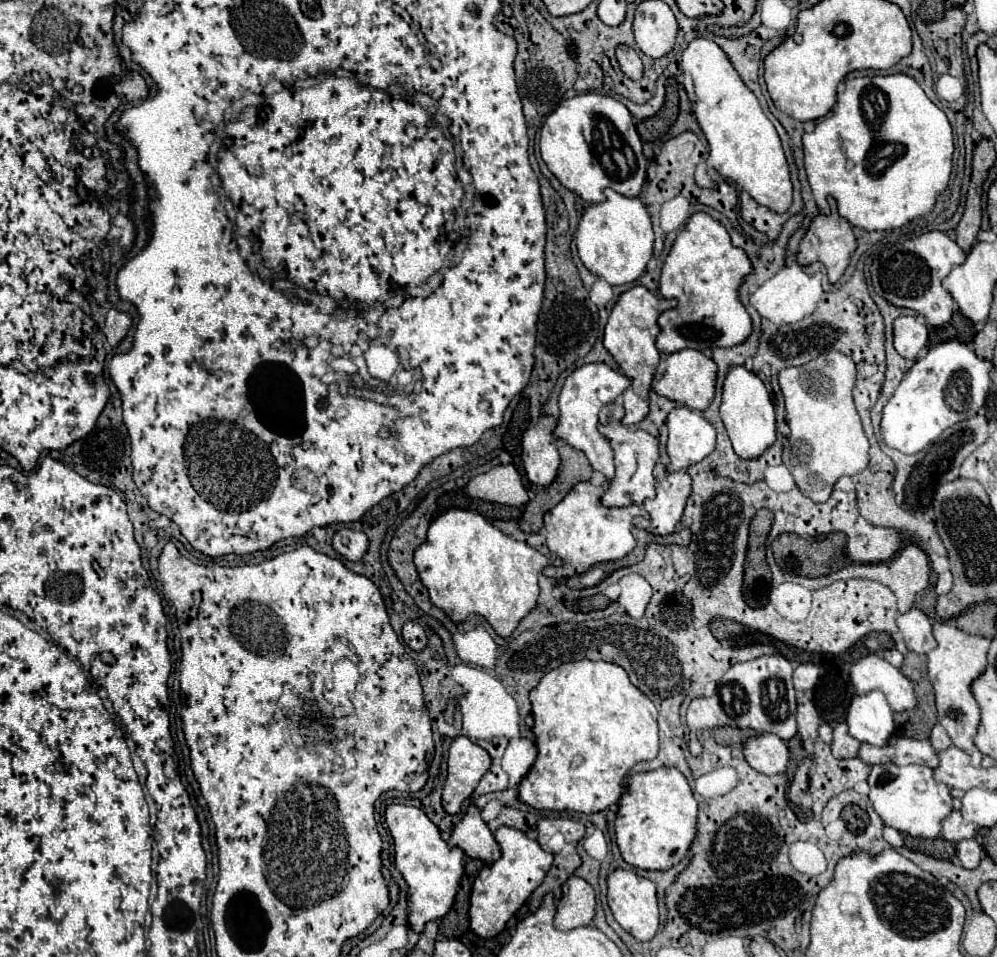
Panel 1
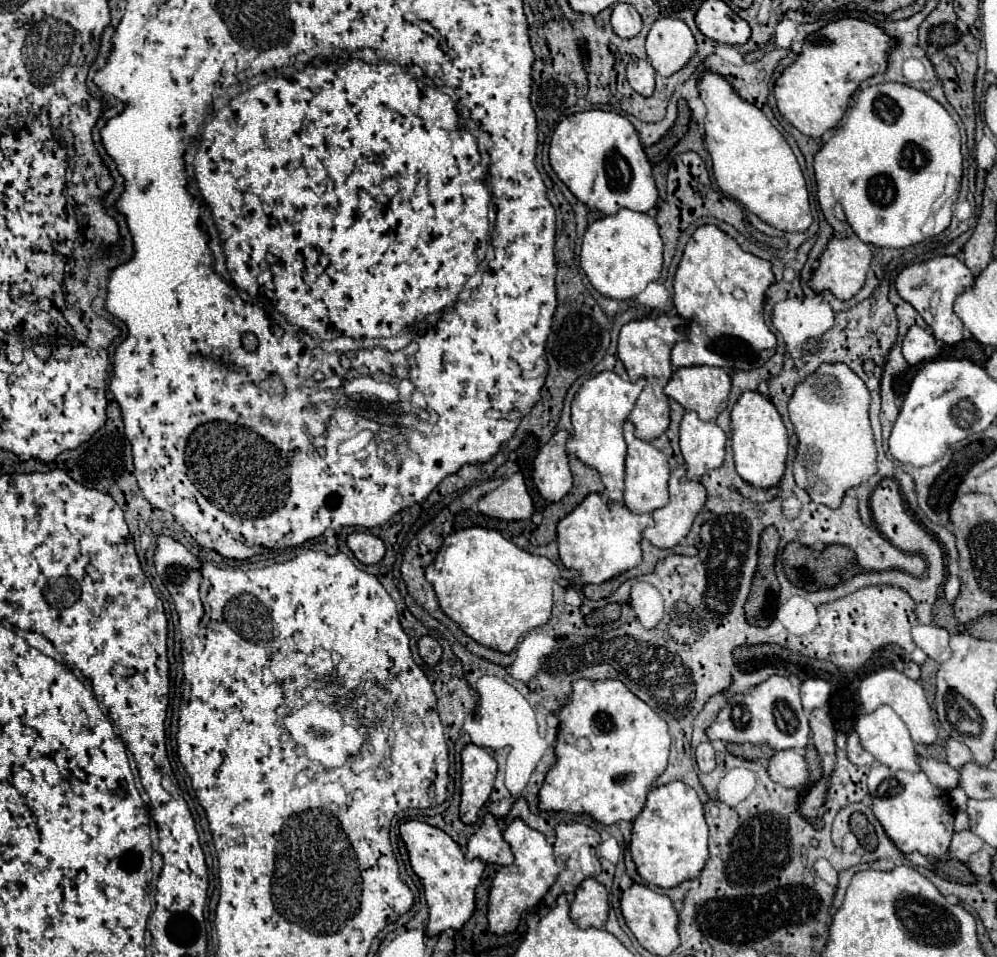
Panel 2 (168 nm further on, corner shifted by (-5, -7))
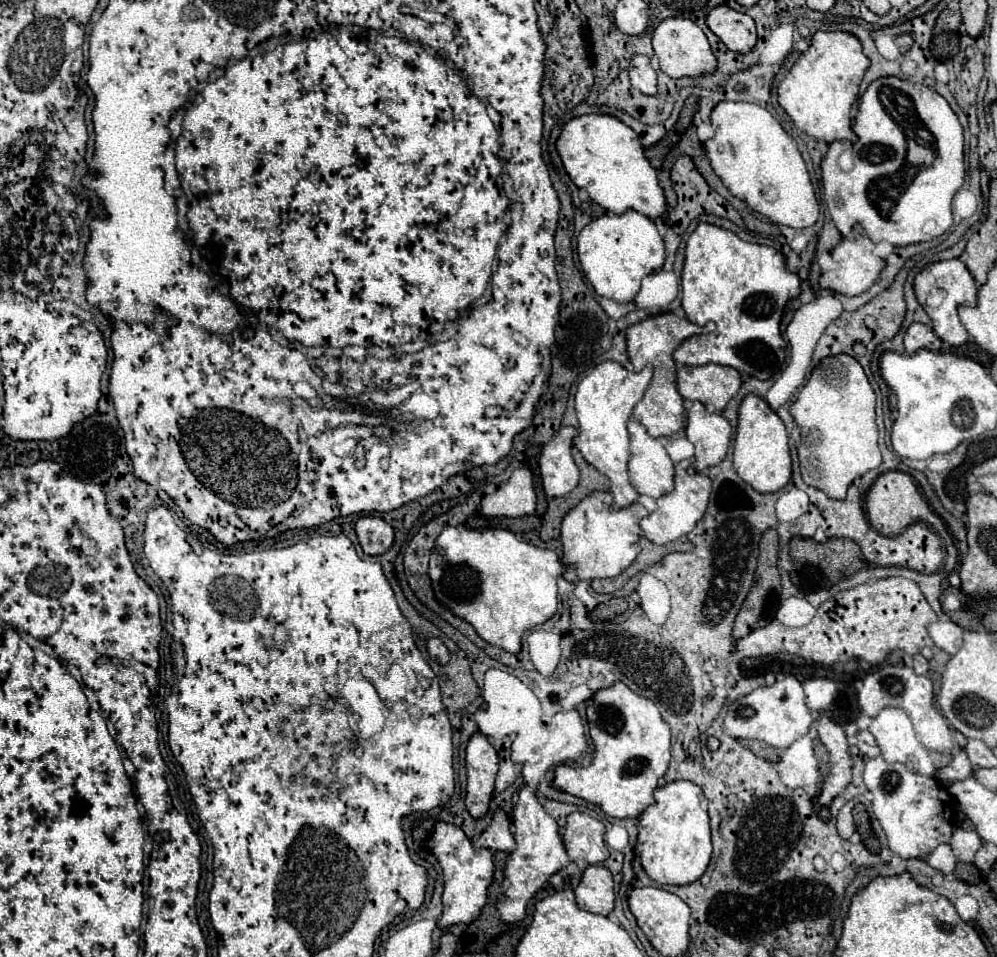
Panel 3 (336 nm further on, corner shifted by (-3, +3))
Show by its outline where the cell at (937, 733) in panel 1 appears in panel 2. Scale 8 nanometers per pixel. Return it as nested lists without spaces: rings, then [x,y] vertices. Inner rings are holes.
[[[949,738],[949,740],[945,742],[945,752],[947,752],[947,764],[953,766],[953,768],[957,768],[957,770],[959,770],[965,762],[971,762],[971,760],[973,760],[971,754],[969,754],[969,748],[967,748],[965,744],[953,740],[953,738]]]

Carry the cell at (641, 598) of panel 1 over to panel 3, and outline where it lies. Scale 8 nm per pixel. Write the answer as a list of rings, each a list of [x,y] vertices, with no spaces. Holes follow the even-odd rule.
[[[641,574],[637,592],[641,598],[641,608],[647,614],[647,618],[655,624],[663,624],[671,612],[667,586],[651,574]]]

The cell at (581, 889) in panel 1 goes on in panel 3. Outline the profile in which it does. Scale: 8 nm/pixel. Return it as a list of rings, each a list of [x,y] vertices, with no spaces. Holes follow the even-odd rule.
[[[603,864],[589,866],[583,872],[579,886],[575,888],[575,898],[577,898],[579,908],[607,916],[615,906],[613,886],[615,886],[613,876]]]

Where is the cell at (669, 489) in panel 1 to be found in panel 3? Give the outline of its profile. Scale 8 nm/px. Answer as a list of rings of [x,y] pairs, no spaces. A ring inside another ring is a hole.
[[[679,462],[675,466],[675,490],[657,498],[657,512],[649,514],[647,518],[641,520],[643,534],[653,542],[653,544],[667,544],[673,542],[681,536],[687,536],[695,524],[703,518],[711,494],[711,480],[699,472],[689,472],[689,462]]]

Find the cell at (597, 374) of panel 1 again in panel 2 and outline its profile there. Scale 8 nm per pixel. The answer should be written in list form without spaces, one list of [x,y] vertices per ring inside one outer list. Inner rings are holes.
[[[599,372],[589,378],[573,398],[571,404],[571,424],[573,436],[567,442],[567,452],[583,460],[587,466],[595,468],[601,474],[605,484],[605,494],[621,502],[623,500],[623,474],[625,474],[625,450],[627,444],[623,440],[623,424],[629,418],[629,412],[641,394],[645,380],[627,382],[615,372]]]

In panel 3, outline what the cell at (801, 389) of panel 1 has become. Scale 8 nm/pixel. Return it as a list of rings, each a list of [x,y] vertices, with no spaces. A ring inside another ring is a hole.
[[[839,354],[821,360],[793,402],[791,414],[801,428],[799,468],[805,484],[823,490],[829,498],[843,500],[849,484],[857,476],[879,468],[875,392],[853,356]]]

